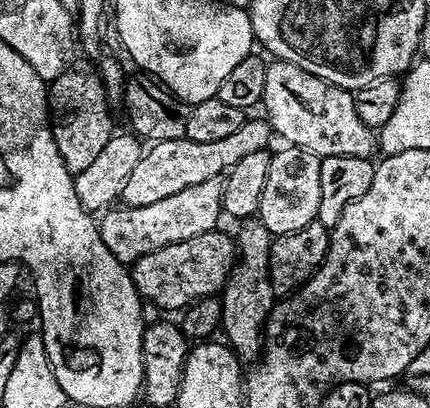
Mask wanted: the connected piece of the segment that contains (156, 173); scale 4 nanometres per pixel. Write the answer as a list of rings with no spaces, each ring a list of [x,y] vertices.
[[[257,115],[253,121],[252,118],[244,120],[242,127],[238,127],[238,131],[234,131],[234,135],[229,135],[227,139],[214,139],[210,143],[194,143],[194,139],[182,136],[178,139],[157,141],[151,147],[145,148],[142,159],[138,159],[138,167],[130,171],[130,179],[126,179],[119,200],[130,207],[146,207],[150,203],[158,203],[161,199],[168,198],[169,195],[178,195],[178,191],[186,191],[186,187],[195,187],[197,183],[206,183],[206,179],[227,174],[228,170],[234,167],[234,163],[238,163],[238,159],[243,159],[245,155],[268,149],[270,145],[268,140],[273,140],[273,137],[271,125],[263,116]]]

